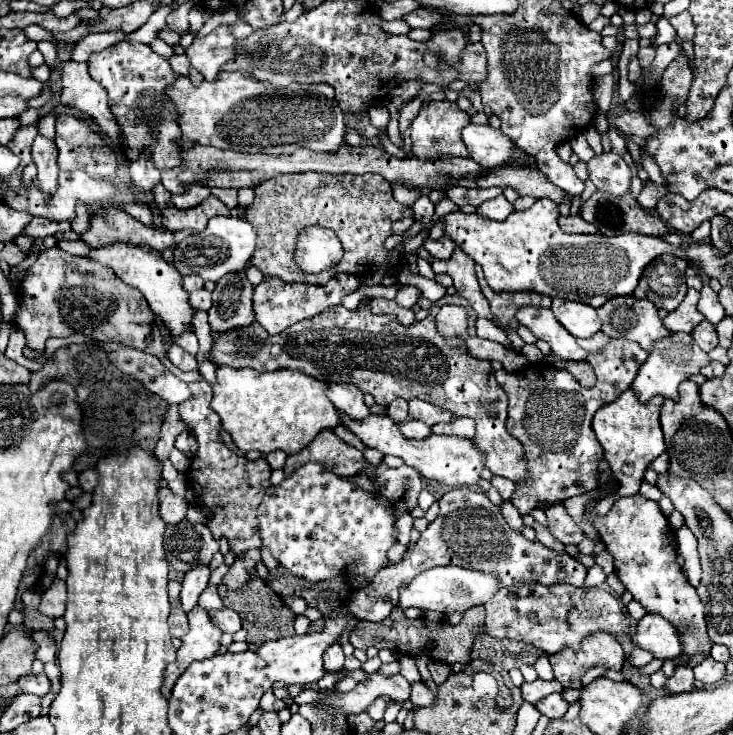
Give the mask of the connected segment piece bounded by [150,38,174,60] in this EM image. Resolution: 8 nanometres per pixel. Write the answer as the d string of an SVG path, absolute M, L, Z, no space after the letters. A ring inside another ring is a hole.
M159 38L154 39L151 42L150 47L154 52L166 60L169 60L169 58L174 55L172 47Z

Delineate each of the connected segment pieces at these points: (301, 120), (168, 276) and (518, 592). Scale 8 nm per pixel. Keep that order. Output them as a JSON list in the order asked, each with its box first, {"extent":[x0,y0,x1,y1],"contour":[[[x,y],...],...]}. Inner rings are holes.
[{"extent":[168,72,344,154],"contour":[[[220,72],[220,80],[202,82],[194,86],[188,78],[178,78],[178,84],[168,88],[176,108],[178,124],[182,128],[182,140],[188,144],[216,146],[238,152],[266,152],[266,154],[292,154],[298,148],[316,152],[334,152],[344,140],[344,112],[334,96],[330,84],[300,84],[292,82],[286,88],[274,88],[272,84],[252,78],[248,72]]]},{"extent":[90,242,194,336],"contour":[[[116,242],[112,246],[102,246],[102,248],[92,250],[90,258],[98,260],[104,266],[110,266],[116,272],[116,276],[120,276],[126,284],[132,284],[134,288],[138,288],[144,294],[144,298],[148,300],[152,312],[164,324],[168,324],[168,328],[172,328],[172,336],[178,336],[186,328],[192,328],[194,308],[188,304],[188,292],[184,292],[184,288],[182,288],[182,276],[172,264],[164,262],[160,252],[152,252],[148,248],[140,248],[134,244]]]},{"extent":[484,584,634,654],"contour":[[[520,584],[512,588],[500,588],[494,600],[484,606],[486,632],[494,638],[528,642],[546,654],[556,654],[564,648],[578,650],[582,640],[596,632],[606,632],[616,638],[630,638],[634,634],[634,626],[620,606],[620,598],[604,588],[572,588],[568,584]]]}]

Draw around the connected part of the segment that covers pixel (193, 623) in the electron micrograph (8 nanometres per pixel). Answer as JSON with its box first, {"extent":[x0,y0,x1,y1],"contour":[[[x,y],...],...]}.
{"extent":[164,606,220,696],"contour":[[[196,606],[190,614],[190,630],[186,636],[182,636],[182,648],[178,650],[178,658],[174,664],[168,666],[166,678],[164,678],[164,696],[170,696],[170,690],[174,682],[184,674],[184,670],[194,662],[194,660],[206,660],[214,656],[220,648],[220,628],[216,628],[210,620],[208,610],[202,606]]]}

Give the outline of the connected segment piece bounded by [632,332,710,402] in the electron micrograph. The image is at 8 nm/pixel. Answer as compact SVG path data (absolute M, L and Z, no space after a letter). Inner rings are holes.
M684 332L670 334L668 340L656 342L656 348L650 352L648 360L640 366L640 372L638 372L636 380L632 382L632 388L636 390L636 394L642 402L650 400L656 394L662 394L664 398L670 398L670 400L678 400L680 382L684 382L692 374L700 372L700 368L706 366L708 362L710 362L708 354L692 340L690 334L684 334Z

